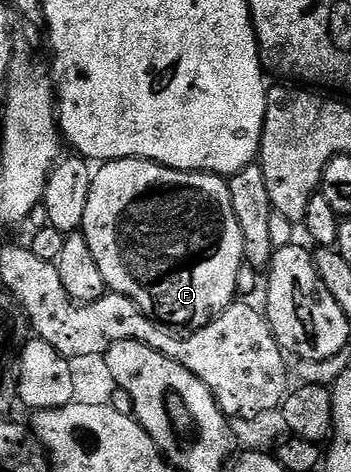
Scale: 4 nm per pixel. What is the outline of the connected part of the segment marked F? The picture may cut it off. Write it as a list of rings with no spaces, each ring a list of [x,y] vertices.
[[[108,160],[100,168],[103,169],[100,172],[96,171],[91,177],[92,186],[81,231],[89,242],[89,250],[93,250],[93,259],[97,261],[97,266],[101,269],[101,278],[105,278],[108,289],[129,298],[144,314],[175,330],[201,328],[224,312],[236,299],[237,274],[245,267],[241,226],[237,226],[237,214],[233,214],[233,202],[227,189],[228,181],[221,176],[211,176],[208,172],[173,170],[156,164],[153,160]]]

